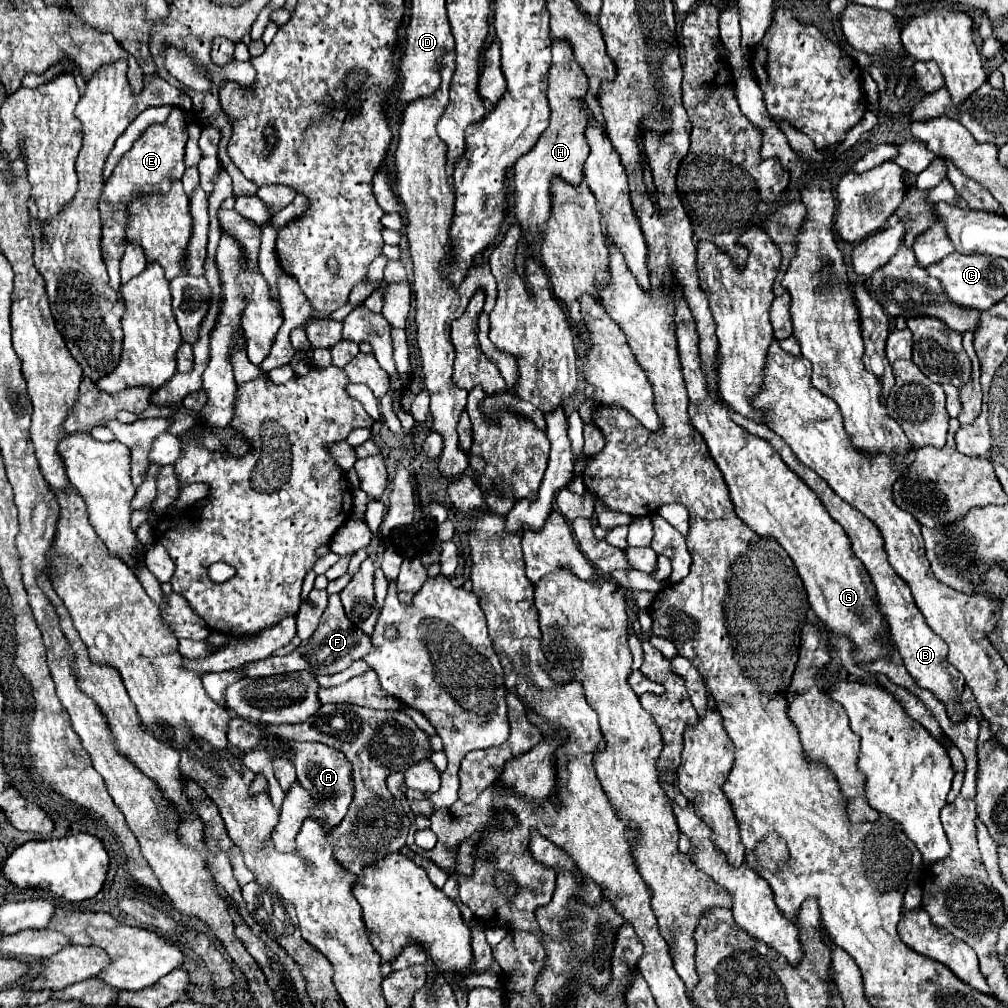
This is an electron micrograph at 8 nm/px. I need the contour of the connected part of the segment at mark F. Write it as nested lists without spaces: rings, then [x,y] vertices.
[[[339,595],[329,597],[329,605],[321,617],[321,625],[315,631],[315,635],[303,645],[303,651],[309,649],[309,653],[301,653],[299,649],[295,653],[289,653],[285,657],[267,657],[261,661],[245,663],[243,673],[247,677],[265,677],[265,675],[283,675],[283,673],[293,673],[293,671],[309,671],[313,675],[333,675],[339,671],[345,671],[353,661],[363,659],[367,653],[373,651],[373,641],[369,635],[363,631],[357,631],[357,627],[347,619]]]

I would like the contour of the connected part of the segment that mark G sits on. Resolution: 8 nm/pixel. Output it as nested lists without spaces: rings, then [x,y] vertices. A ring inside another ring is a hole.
[[[679,283],[673,289],[673,297],[677,349],[689,393],[689,417],[693,427],[703,435],[711,457],[725,477],[737,515],[757,535],[777,541],[789,553],[803,579],[807,599],[815,615],[833,633],[845,633],[855,643],[855,663],[883,657],[887,651],[877,641],[877,635],[887,635],[887,627],[875,603],[871,579],[865,573],[861,561],[857,561],[857,557],[853,555],[849,537],[845,537],[841,525],[837,525],[829,517],[829,513],[825,513],[819,497],[781,461],[775,449],[761,437],[755,437],[749,431],[745,433],[745,429],[731,419],[729,405],[719,395],[713,397],[709,393],[707,377],[701,369],[695,319]]]

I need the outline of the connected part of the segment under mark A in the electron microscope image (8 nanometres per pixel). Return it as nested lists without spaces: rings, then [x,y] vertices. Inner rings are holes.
[[[287,741],[283,747],[283,755],[289,757],[289,761],[295,765],[297,769],[297,779],[301,781],[301,785],[305,785],[305,789],[309,789],[309,793],[313,793],[313,797],[317,797],[319,807],[313,809],[311,817],[325,817],[325,821],[329,821],[329,825],[339,825],[341,819],[347,813],[347,807],[351,803],[351,767],[349,761],[345,761],[345,755],[329,745],[323,743],[311,743],[311,741]]]

